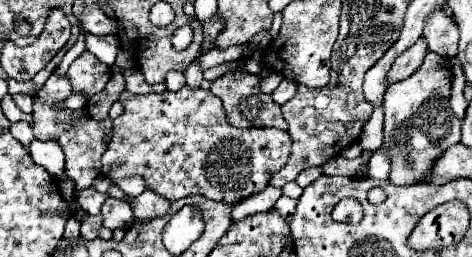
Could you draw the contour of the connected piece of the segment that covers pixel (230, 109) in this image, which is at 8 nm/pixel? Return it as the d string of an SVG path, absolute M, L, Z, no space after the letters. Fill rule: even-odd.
M231 71L217 81L211 83L211 93L217 95L223 101L227 121L235 127L277 127L287 129L285 119L281 117L281 107L271 99L271 95L265 95L259 91L259 79L257 75L245 73L245 71Z

